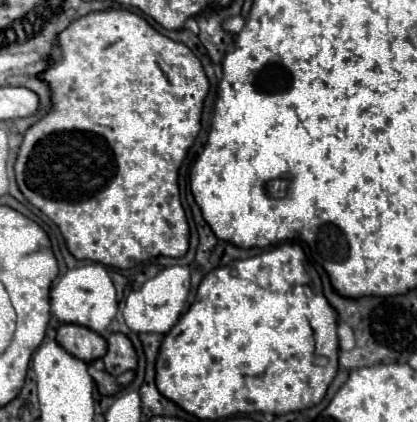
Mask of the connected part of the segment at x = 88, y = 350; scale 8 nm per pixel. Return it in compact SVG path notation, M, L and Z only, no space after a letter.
M60 325L56 341L74 357L92 363L106 355L106 339L82 325Z

